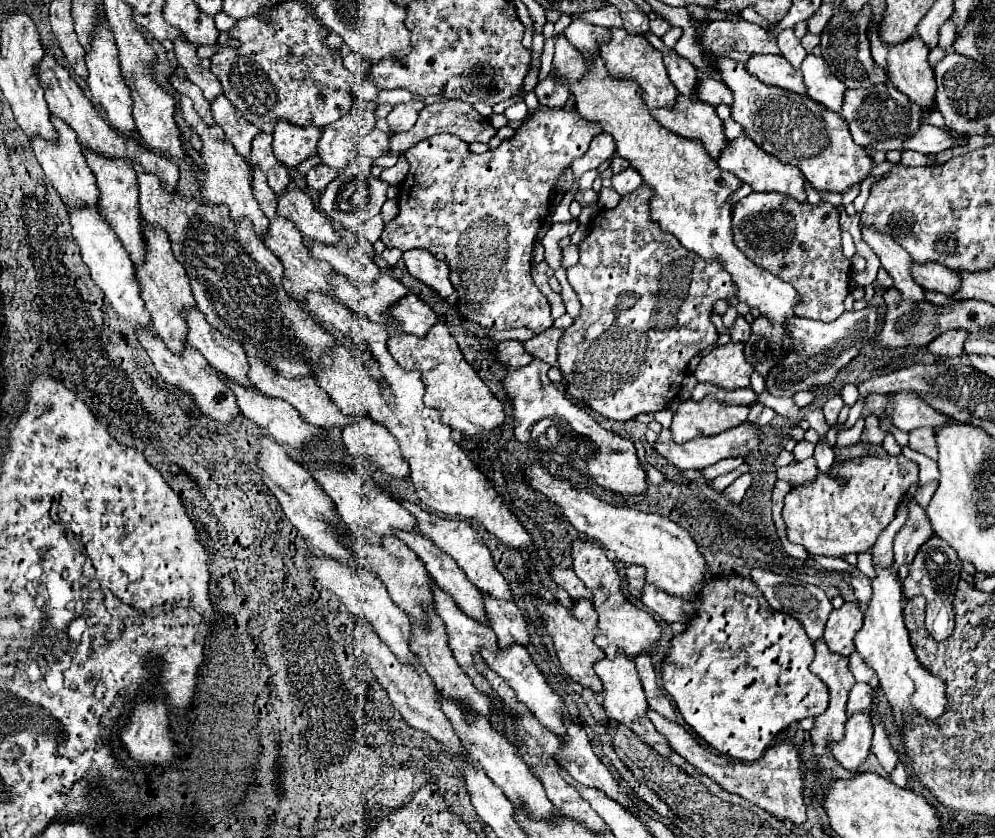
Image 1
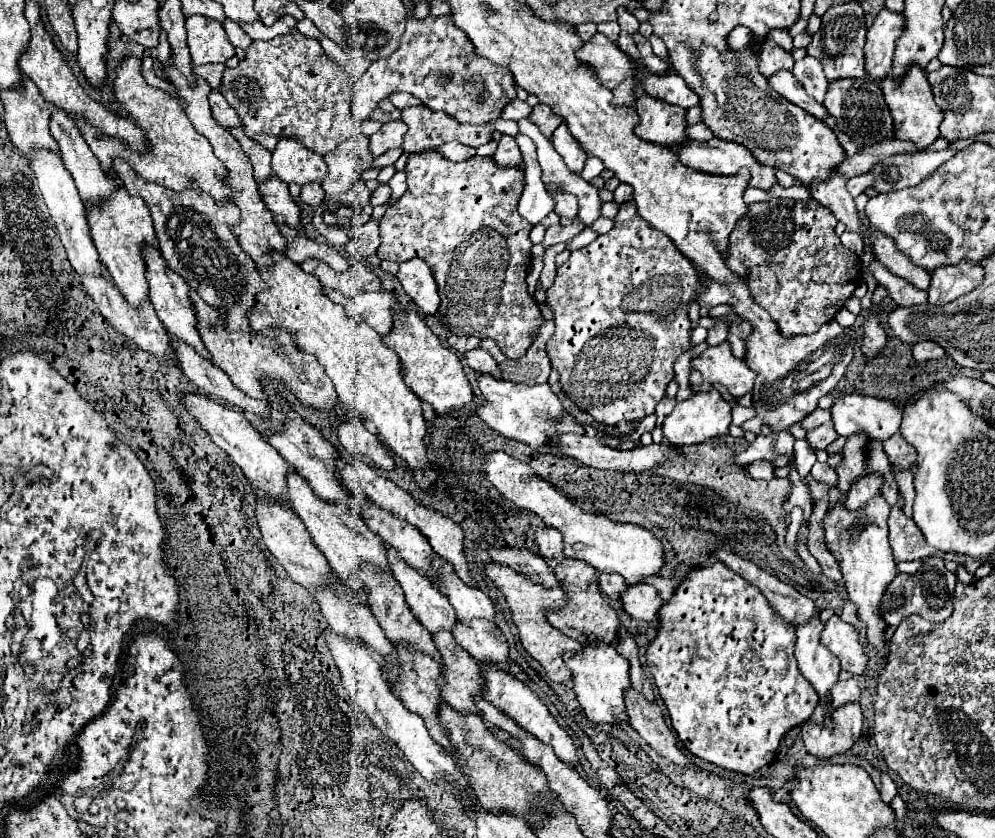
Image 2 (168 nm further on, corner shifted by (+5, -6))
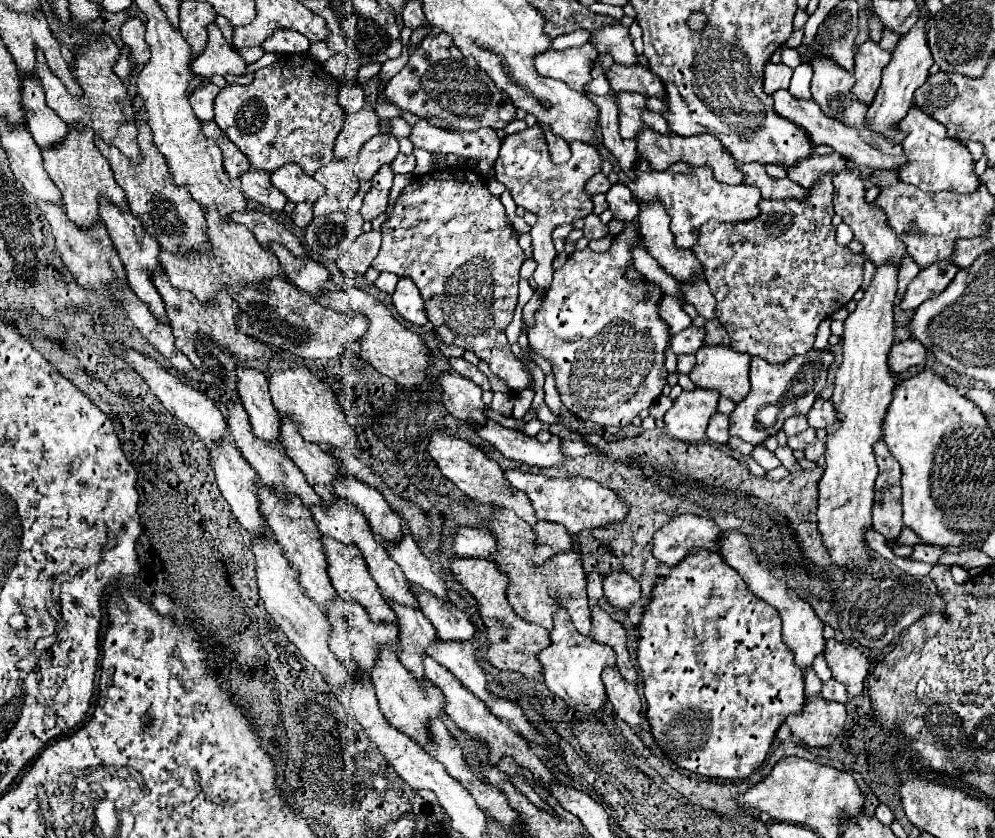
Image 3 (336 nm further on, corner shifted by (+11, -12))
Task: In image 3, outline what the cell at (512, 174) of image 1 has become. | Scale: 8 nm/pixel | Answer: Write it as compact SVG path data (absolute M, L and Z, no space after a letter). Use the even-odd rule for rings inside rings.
M441 170L437 174L425 174L414 178L395 200L393 210L381 226L383 244L379 256L373 260L373 268L379 272L393 272L399 278L411 278L423 300L429 322L445 344L471 350L479 360L487 362L491 372L497 374L511 394L531 386L531 376L523 364L509 350L505 328L513 320L517 296L519 296L519 268L525 260L521 246L517 244L515 228L511 226L505 208L497 196L491 196L485 178L475 172L475 180L469 180L467 170Z

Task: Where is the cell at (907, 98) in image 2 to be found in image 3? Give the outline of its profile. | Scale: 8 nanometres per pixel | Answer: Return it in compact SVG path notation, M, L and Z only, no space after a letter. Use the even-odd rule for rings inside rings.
M913 106L911 112L901 120L899 126L903 132L907 132L901 146L909 158L909 162L899 170L901 182L917 186L925 192L943 192L943 190L953 190L953 192L961 192L961 194L977 192L979 180L973 172L971 154L959 140L947 138L947 130L943 128L943 124L931 120L925 112L921 112Z

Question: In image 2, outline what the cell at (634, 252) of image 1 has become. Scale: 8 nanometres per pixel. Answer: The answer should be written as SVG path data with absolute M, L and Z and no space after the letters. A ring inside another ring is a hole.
M633 200L621 204L613 222L615 226L607 234L571 252L569 260L557 268L555 282L547 290L547 302L555 312L555 334L547 342L547 354L561 376L561 390L607 428L621 420L633 422L653 414L657 402L665 398L665 388L673 380L673 362L693 348L687 310L703 292L695 266L677 250L671 238L637 218Z

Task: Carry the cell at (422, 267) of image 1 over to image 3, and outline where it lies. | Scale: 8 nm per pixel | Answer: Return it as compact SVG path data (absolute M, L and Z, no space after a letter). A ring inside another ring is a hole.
M399 278L397 290L393 292L393 306L397 308L397 312L407 322L417 324L417 326L425 326L427 324L427 316L425 316L425 308L423 308L423 298L421 298L415 282Z

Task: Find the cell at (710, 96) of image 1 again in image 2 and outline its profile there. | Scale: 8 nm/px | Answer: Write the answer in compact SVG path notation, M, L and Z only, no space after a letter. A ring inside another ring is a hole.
M675 72L669 74L669 78L657 78L655 74L649 74L649 78L645 78L643 82L643 90L649 96L655 96L669 104L677 104L681 108L693 108L701 102L699 94L695 94Z

